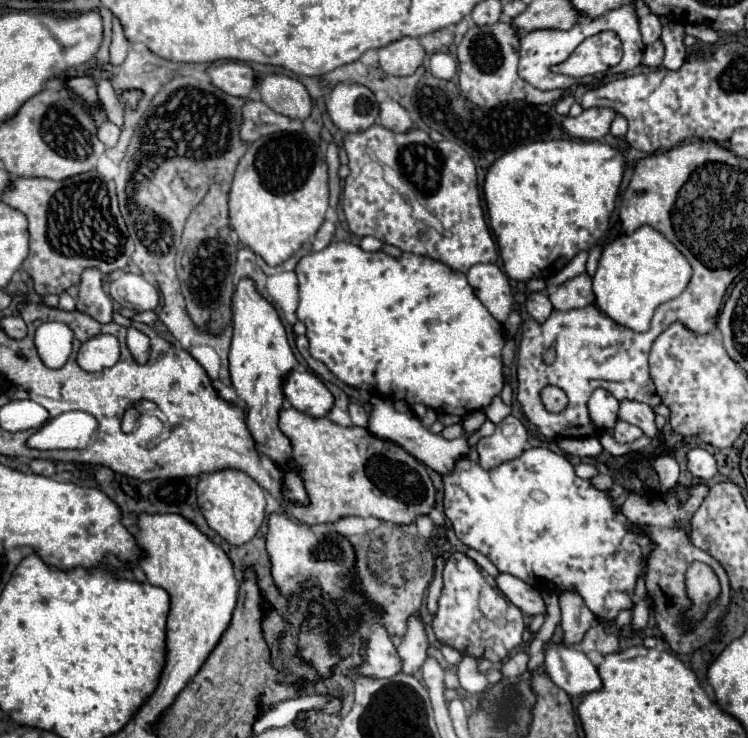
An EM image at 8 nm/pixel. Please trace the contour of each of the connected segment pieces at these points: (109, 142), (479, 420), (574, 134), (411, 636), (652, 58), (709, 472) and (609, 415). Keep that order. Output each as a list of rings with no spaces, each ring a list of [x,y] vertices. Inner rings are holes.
[[[107,120],[107,122],[103,122],[103,124],[99,126],[97,136],[99,136],[99,140],[101,140],[107,148],[113,148],[113,146],[117,144],[117,140],[119,140],[119,132],[121,132],[121,130]]]
[[[471,412],[471,414],[467,414],[467,416],[463,418],[463,428],[465,428],[467,436],[473,434],[475,430],[479,430],[483,422],[485,422],[485,414],[483,414],[483,412]]]
[[[589,108],[589,110],[583,110],[577,118],[567,116],[563,120],[563,130],[569,138],[599,140],[609,132],[613,118],[615,118],[615,112],[609,108]]]
[[[409,616],[407,620],[407,634],[403,636],[401,646],[397,648],[401,660],[403,660],[403,674],[413,674],[417,668],[421,668],[421,664],[425,662],[427,656],[427,634],[425,634],[425,622],[423,618],[417,616]]]
[[[661,40],[653,42],[651,46],[647,46],[647,48],[645,48],[643,64],[645,64],[647,68],[657,68],[657,66],[663,62],[663,52],[665,52],[665,48],[663,48]]]
[[[691,448],[687,452],[687,468],[699,480],[711,480],[717,476],[717,462],[715,458],[703,448]]]
[[[597,388],[589,398],[589,416],[599,430],[611,430],[619,412],[619,400],[603,388]]]

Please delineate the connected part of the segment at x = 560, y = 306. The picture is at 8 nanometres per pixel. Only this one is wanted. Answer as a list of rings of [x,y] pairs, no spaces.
[[[586,273],[581,274],[557,286],[557,290],[549,296],[555,310],[573,310],[585,308],[587,304],[595,302],[593,296],[592,280]]]

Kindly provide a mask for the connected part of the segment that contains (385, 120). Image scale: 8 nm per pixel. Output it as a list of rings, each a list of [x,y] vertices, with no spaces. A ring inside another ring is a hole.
[[[393,100],[381,104],[379,122],[381,122],[381,126],[385,126],[385,128],[389,128],[393,132],[407,132],[413,126],[407,110],[401,104],[393,102]]]

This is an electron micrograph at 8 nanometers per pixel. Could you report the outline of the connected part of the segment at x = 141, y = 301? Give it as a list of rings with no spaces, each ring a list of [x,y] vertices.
[[[121,272],[111,282],[111,298],[117,300],[117,304],[125,304],[135,312],[145,312],[155,310],[155,306],[159,304],[159,290],[141,274]]]

